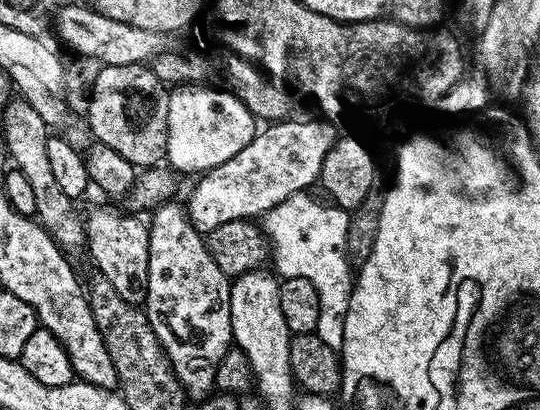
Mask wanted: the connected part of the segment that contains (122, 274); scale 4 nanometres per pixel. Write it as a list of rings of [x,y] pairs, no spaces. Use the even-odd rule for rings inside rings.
[[[92,208],[86,212],[86,249],[92,255],[92,260],[96,263],[95,271],[122,294],[126,302],[139,305],[144,298],[146,282],[148,281],[148,224],[139,215],[127,214],[123,216],[120,212],[111,212],[108,208]]]

